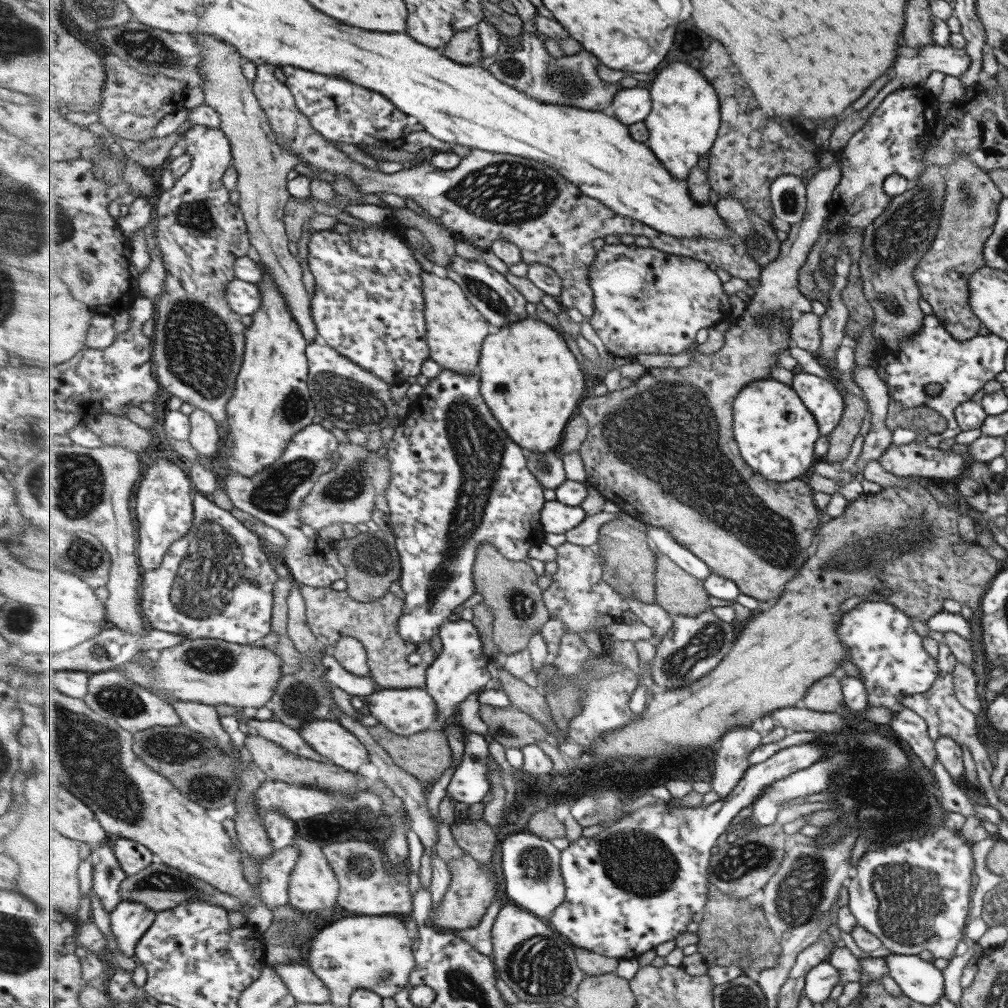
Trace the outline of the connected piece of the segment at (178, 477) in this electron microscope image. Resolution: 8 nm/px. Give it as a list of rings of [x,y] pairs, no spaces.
[[[155,458],[139,485],[136,505],[139,520],[139,563],[142,570],[162,566],[174,542],[186,536],[194,525],[195,488],[190,475],[166,458]]]

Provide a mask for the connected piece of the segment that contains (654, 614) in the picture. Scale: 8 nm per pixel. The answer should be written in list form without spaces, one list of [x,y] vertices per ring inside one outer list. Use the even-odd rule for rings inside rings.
[[[630,598],[627,601],[627,604],[629,609],[639,616],[641,622],[644,622],[647,626],[651,626],[655,629],[656,636],[653,639],[655,644],[661,643],[665,636],[670,634],[675,617],[659,604],[646,604],[638,598]]]

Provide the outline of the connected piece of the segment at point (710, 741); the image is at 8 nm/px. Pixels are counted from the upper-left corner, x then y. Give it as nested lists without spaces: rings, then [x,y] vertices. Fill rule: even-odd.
[[[909,481],[907,485],[895,485],[893,487],[883,487],[877,493],[862,493],[859,497],[853,499],[853,501],[847,501],[843,512],[836,517],[833,517],[829,522],[825,522],[820,525],[818,536],[815,544],[815,549],[810,560],[804,565],[799,575],[790,583],[787,584],[786,590],[783,597],[777,600],[776,604],[771,609],[760,610],[755,616],[752,617],[745,626],[743,626],[742,634],[738,638],[738,642],[730,654],[719,664],[718,668],[715,668],[714,672],[710,675],[703,676],[703,679],[697,680],[691,686],[685,686],[685,688],[673,688],[666,689],[661,693],[653,694],[650,702],[646,704],[645,710],[639,714],[638,718],[635,718],[630,724],[627,724],[625,728],[619,728],[614,732],[607,732],[603,734],[603,738],[599,738],[595,744],[591,744],[588,747],[587,752],[591,754],[589,757],[584,756],[583,765],[590,767],[595,764],[607,764],[607,762],[617,762],[615,758],[617,756],[626,755],[629,757],[639,756],[639,758],[653,758],[659,756],[674,756],[675,749],[677,747],[693,747],[697,749],[717,749],[719,742],[729,729],[735,727],[743,727],[743,725],[749,727],[749,725],[758,725],[760,718],[765,714],[771,714],[771,712],[779,710],[781,708],[787,708],[792,706],[801,705],[803,698],[807,694],[807,688],[819,680],[828,675],[835,673],[835,668],[839,668],[842,660],[847,660],[848,654],[845,653],[845,647],[843,643],[839,641],[837,622],[839,622],[839,616],[841,616],[841,602],[845,600],[871,600],[871,596],[887,596],[884,602],[891,604],[896,607],[899,611],[903,612],[908,618],[917,618],[917,620],[923,622],[926,621],[930,616],[933,616],[936,612],[942,610],[942,604],[944,600],[954,600],[961,606],[966,606],[971,611],[976,611],[977,607],[980,606],[980,599],[982,595],[987,591],[988,585],[991,583],[991,579],[998,573],[999,566],[997,566],[997,560],[993,559],[981,546],[978,546],[975,542],[965,544],[965,550],[963,554],[955,554],[953,552],[953,545],[958,544],[961,541],[957,528],[957,516],[959,511],[939,504],[937,500],[929,493],[927,488],[921,485],[921,482]]]

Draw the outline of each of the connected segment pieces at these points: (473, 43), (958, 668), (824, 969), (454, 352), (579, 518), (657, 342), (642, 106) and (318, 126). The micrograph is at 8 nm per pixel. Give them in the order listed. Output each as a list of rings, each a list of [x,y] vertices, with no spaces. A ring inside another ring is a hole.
[[[475,28],[457,32],[454,39],[446,45],[446,48],[442,52],[450,60],[461,64],[475,65],[484,61],[480,34]]]
[[[956,664],[952,671],[955,698],[959,704],[974,715],[985,709],[985,701],[977,697],[977,682],[973,670],[963,664]]]
[[[821,961],[807,971],[805,998],[811,1003],[822,1003],[839,982],[839,969],[827,961]]]
[[[423,272],[422,276],[430,358],[444,369],[453,370],[453,372],[477,373],[482,359],[483,342],[493,332],[492,325],[454,280],[448,276],[439,278],[431,272]]]
[[[557,500],[547,501],[542,510],[542,524],[547,533],[566,535],[587,518],[582,506],[573,506]]]
[[[605,244],[589,267],[589,282],[595,292],[595,314],[588,319],[611,355],[681,354],[696,347],[697,332],[727,319],[732,311],[731,295],[715,271],[695,257],[663,252],[654,246]]]
[[[623,87],[617,92],[608,113],[618,118],[622,124],[631,126],[646,121],[652,112],[651,102],[651,94],[647,88],[625,90]]]
[[[280,66],[286,76],[286,86],[294,93],[298,110],[305,114],[315,130],[332,141],[375,147],[400,148],[405,136],[403,128],[409,117],[391,103],[383,93],[354,84],[342,77],[327,76],[295,66]]]

